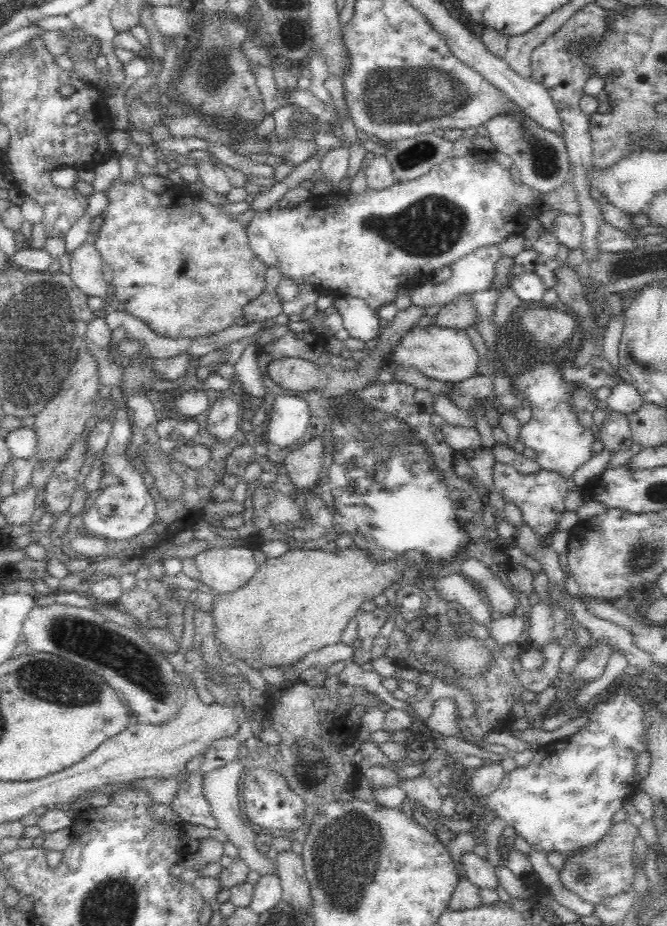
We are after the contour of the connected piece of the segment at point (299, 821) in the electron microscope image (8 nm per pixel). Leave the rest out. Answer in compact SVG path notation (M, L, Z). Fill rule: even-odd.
M264 766L252 768L247 772L243 782L243 800L246 814L253 824L272 828L274 835L277 830L296 830L304 826L305 804L303 797L296 794L288 785L287 780Z

